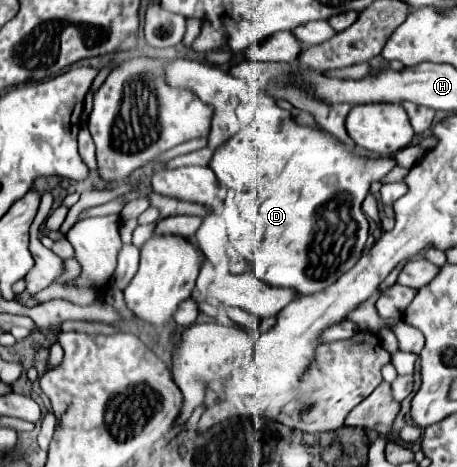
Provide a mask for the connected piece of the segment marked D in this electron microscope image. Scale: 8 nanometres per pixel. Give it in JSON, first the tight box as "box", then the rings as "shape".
{"box":[208,92,396,294],"shape":[[[258,92],[256,120],[220,146],[208,162],[218,182],[236,194],[240,214],[256,228],[256,250],[240,254],[250,260],[262,282],[288,286],[302,294],[328,288],[356,264],[368,240],[368,218],[362,212],[362,202],[370,184],[384,178],[394,166],[396,162],[388,158],[364,158],[348,152],[344,144],[324,128],[298,124],[290,112],[278,108],[266,92]]]}

